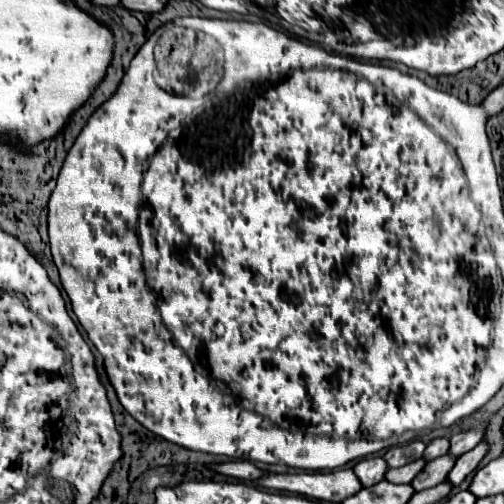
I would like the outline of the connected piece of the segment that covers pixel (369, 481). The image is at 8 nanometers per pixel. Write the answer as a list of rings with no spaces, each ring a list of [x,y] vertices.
[[[378,456],[378,458],[364,458],[364,460],[356,462],[356,466],[352,470],[354,470],[356,478],[360,480],[360,484],[368,488],[368,486],[374,486],[380,480],[384,480],[388,466],[386,466],[384,458]]]

